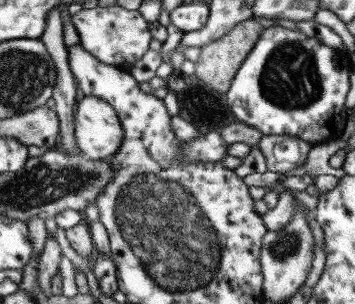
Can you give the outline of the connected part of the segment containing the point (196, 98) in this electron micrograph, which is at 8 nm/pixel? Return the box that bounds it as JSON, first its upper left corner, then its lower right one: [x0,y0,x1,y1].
[166,19,262,134]

